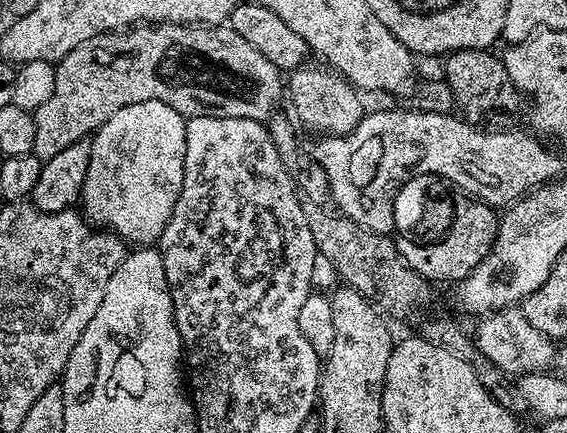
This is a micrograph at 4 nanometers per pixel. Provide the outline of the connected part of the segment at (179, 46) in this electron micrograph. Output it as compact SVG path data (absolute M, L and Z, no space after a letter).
M156 22L153 24L139 24L131 26L125 30L112 30L109 34L97 34L92 36L92 40L84 40L80 48L72 48L68 56L64 56L54 67L56 72L56 89L52 91L52 96L40 104L38 110L33 111L34 123L36 124L36 144L34 145L34 155L43 160L56 156L56 152L64 152L68 144L76 144L89 139L95 130L98 130L107 122L112 115L120 112L120 108L128 108L128 104L144 104L144 100L160 100L168 104L168 108L176 108L186 118L196 116L232 116L233 118L243 118L244 120L256 120L265 123L279 109L278 101L284 98L284 74L272 64L272 60L267 60L248 40L243 40L234 29L228 25L220 26L185 26L175 22Z

